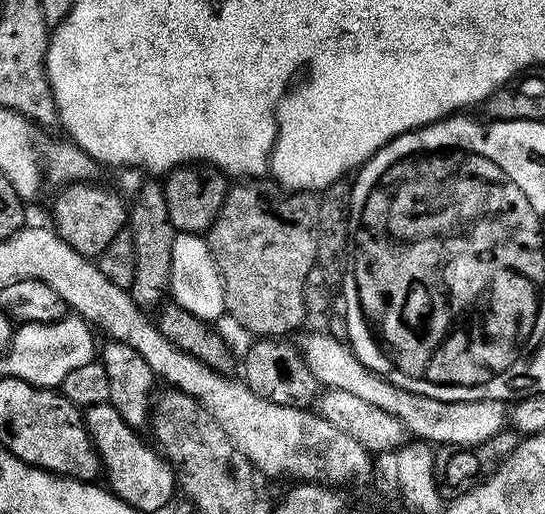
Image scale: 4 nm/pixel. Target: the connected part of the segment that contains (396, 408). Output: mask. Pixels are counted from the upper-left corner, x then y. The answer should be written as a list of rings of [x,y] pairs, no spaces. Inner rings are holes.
[[[308,333],[298,348],[304,354],[304,362],[310,367],[317,382],[328,389],[350,391],[374,407],[382,407],[390,416],[397,417],[413,438],[424,443],[437,441],[447,447],[477,447],[488,441],[500,428],[506,425],[506,405],[503,401],[444,402],[418,395],[392,384],[379,373],[373,373],[358,360],[356,354],[343,340],[331,337],[328,333]]]

